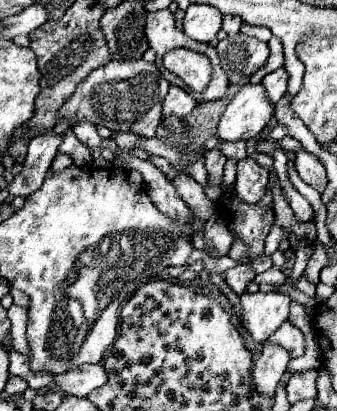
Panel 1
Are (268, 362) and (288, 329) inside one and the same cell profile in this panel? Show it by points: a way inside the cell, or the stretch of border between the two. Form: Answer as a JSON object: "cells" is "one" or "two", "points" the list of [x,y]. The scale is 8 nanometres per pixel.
{"cells":"two","points":[[269,341],[269,343],[276,343],[279,344],[281,347],[284,347],[290,353],[291,359]]}

